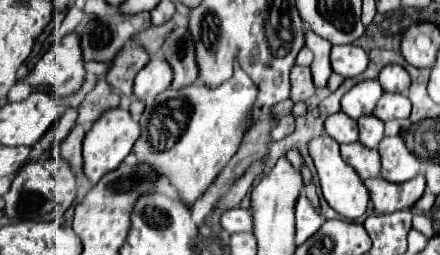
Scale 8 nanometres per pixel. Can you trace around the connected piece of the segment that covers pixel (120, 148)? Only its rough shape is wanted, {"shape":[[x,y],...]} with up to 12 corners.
{"shape":[[127,109],[103,111],[83,139],[93,183],[131,153],[139,123]]}

